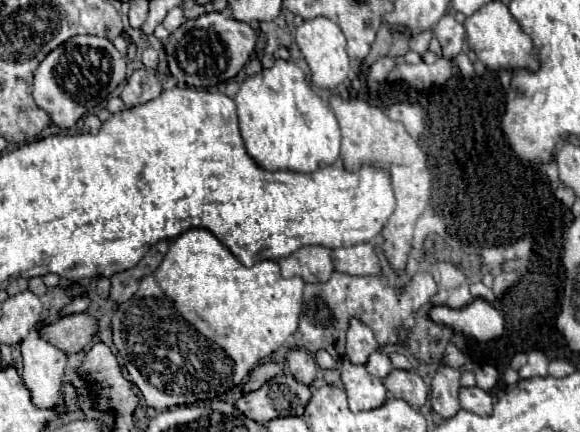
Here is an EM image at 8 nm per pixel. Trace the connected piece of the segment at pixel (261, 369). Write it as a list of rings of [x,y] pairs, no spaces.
[[[267,362],[267,364],[259,364],[251,370],[249,378],[243,382],[241,390],[247,394],[247,392],[253,392],[253,390],[259,390],[265,382],[269,382],[271,378],[275,378],[277,374],[281,372],[281,366],[279,364],[273,364],[273,362]]]

